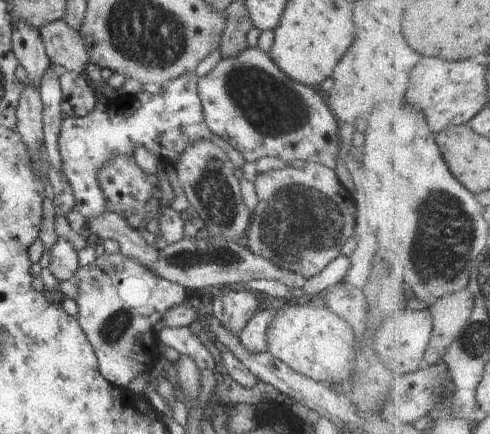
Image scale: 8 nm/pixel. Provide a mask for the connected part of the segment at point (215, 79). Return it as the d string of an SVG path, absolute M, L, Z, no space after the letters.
M247 45L238 54L221 58L209 73L198 78L196 88L209 129L241 153L246 162L267 156L286 163L301 160L324 165L333 171L337 169L342 138L333 112L316 89L291 79L277 67L269 53L258 46Z

